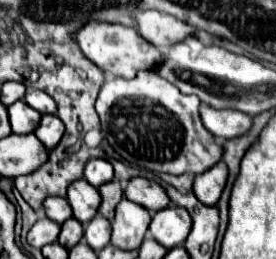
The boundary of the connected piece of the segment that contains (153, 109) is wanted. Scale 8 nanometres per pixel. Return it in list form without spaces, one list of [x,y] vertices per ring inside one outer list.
[[[153,70],[139,72],[137,78],[133,80],[109,76],[95,104],[107,140],[115,148],[115,152],[121,154],[123,160],[127,160],[131,166],[139,166],[151,172],[167,172],[167,174],[187,174],[187,172],[203,174],[213,164],[217,164],[223,156],[223,144],[219,144],[217,138],[201,124],[199,106],[201,106],[199,98],[181,94],[177,86],[171,86],[171,82],[159,78],[159,74],[155,74]]]

